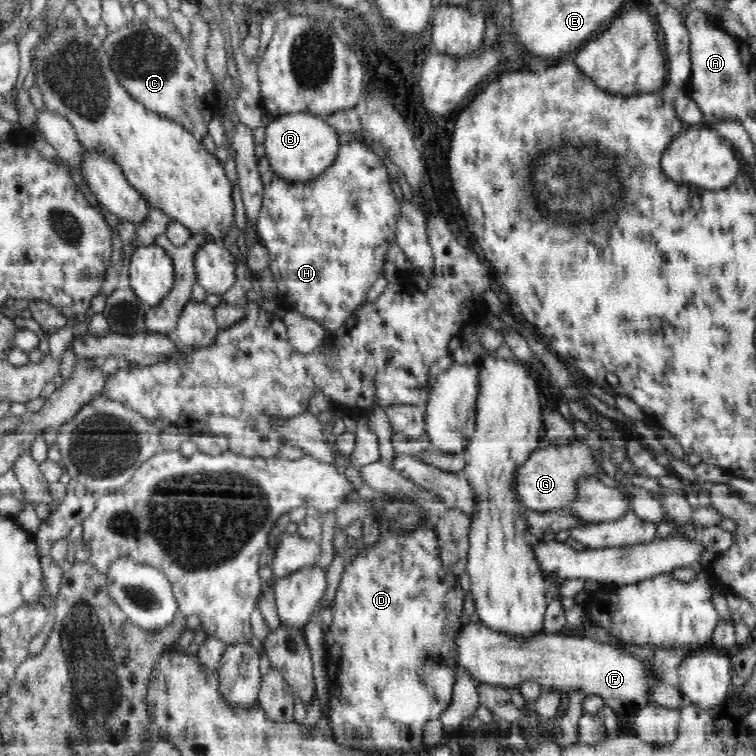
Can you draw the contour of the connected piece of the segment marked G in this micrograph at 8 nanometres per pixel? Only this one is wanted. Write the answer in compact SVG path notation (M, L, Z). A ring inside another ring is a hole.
M579 438L569 445L543 443L514 474L515 494L521 499L521 504L532 511L567 511L576 502L580 480L596 477L598 472L600 469L594 461L592 448Z

